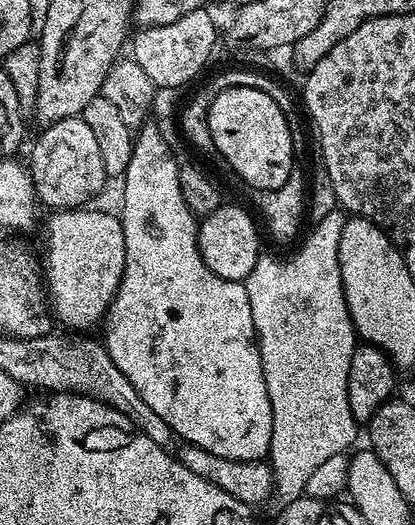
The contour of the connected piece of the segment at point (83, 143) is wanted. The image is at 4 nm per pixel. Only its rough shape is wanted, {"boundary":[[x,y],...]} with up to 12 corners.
{"boundary":[[81,117],[56,121],[28,158],[37,202],[85,208],[108,182]]}

